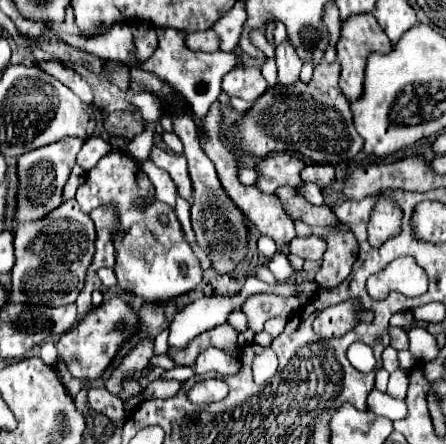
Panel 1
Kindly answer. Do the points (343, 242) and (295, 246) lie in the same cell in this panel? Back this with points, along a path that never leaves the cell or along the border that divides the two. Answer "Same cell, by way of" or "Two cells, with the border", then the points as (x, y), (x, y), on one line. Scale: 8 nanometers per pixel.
Two cells, with the border (297, 236), (316, 236), (322, 238), (325, 241), (326, 252), (323, 261), (320, 264)

